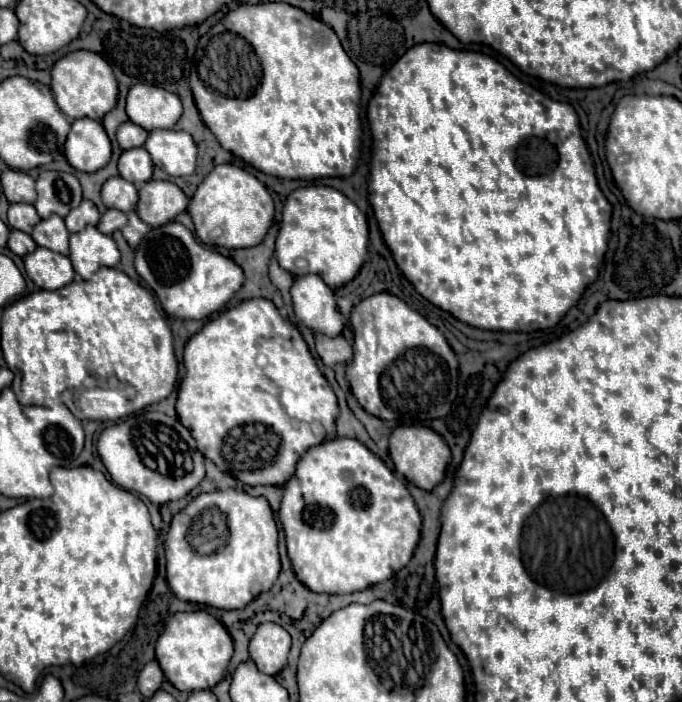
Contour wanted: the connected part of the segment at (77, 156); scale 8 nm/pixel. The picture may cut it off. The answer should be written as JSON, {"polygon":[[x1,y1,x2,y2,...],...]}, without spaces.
{"polygon":[[92,119,72,121,64,155,76,171,96,173,98,169,102,169,112,155,110,139,102,123]]}

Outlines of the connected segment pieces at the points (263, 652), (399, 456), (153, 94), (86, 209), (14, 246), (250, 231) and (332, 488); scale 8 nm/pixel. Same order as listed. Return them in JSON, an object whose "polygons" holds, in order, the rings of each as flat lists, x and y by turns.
{"polygons":[[[276,623,258,625,254,637,250,639,250,659,256,663,258,671,272,677,286,667,288,651,290,635]],[[402,425,402,427,396,427,392,433,390,433,390,459,396,467,398,473,402,473,410,483,414,483,416,487,424,489,424,491,432,491,442,479,444,479,444,471,446,471,446,465,450,461,450,449,448,445,444,443,444,439,428,429,428,427,420,427,420,425]],[[134,85,126,97,126,115,146,131,172,129,182,115,180,99,154,85]],[[84,199,76,209,72,209,72,213,68,213,68,217,64,221,66,221,66,227,70,233,78,233,78,231,84,231,84,227,88,227,88,225,98,225,100,211,96,209,96,205,92,201]],[[12,229,10,231,10,237,8,237,8,249,14,253,14,255,28,255,36,249,36,243,32,241,32,237,28,233,22,233,22,231,16,231]],[[234,165,214,167,198,185,190,199,188,213,194,221,196,235,206,245,220,245,226,249,254,247,262,243,274,217,274,203,268,189,248,171]],[[332,439,308,449,296,465,296,479,284,485,278,511,294,575,314,593,354,593,384,583,408,565,420,539,420,513,404,481,356,439]]]}

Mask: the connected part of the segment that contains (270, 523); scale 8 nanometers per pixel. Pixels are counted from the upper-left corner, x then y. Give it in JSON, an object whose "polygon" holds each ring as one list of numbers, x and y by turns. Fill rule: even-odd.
{"polygon":[[238,489,202,493,192,503,188,503,186,509,174,515,170,531,164,541,164,553,166,553,166,575,172,593,182,601,202,605,208,603,218,609,246,607,254,597,268,591,280,573,278,529,274,513,264,497,252,497]]}

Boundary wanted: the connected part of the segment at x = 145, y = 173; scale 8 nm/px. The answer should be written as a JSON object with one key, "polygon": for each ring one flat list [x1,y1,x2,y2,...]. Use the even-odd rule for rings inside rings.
{"polygon":[[144,147,122,151,118,159,118,171,122,179,140,185,152,177,152,159]]}

